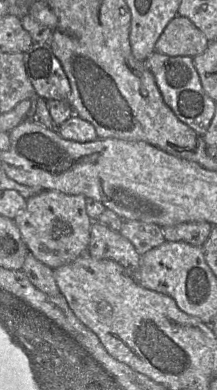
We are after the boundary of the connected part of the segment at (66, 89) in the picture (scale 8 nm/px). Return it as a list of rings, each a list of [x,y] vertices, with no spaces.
[[[32,42],[24,52],[24,64],[36,97],[70,103],[71,86],[68,76],[49,42]]]

